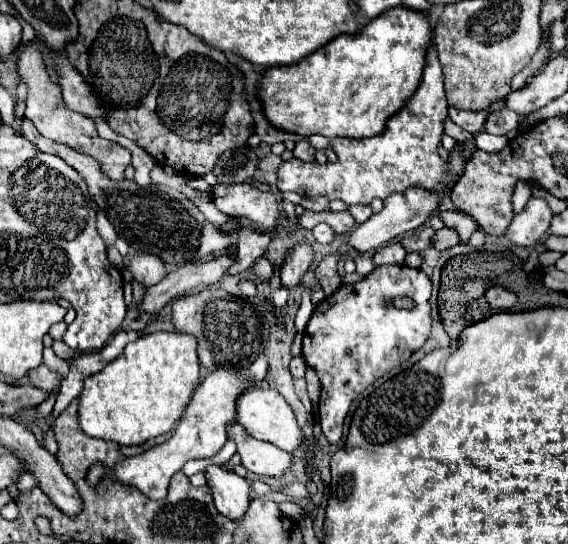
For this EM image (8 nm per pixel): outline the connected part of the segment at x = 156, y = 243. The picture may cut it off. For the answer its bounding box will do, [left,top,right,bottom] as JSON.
[21,119,201,269]

